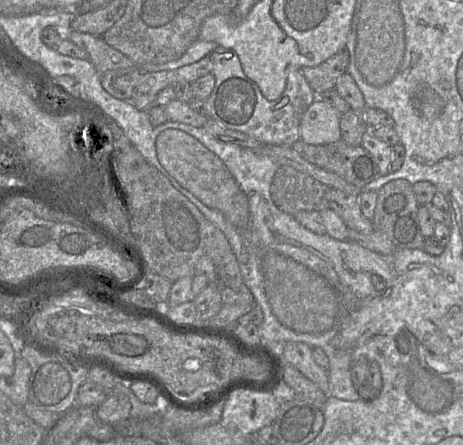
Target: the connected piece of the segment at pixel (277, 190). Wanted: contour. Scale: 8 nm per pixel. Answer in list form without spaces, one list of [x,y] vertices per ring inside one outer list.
[[[280,166],[273,177],[270,195],[278,209],[294,216],[300,211],[322,211],[329,209],[329,202],[326,199],[327,188],[328,186],[305,173],[290,166]]]

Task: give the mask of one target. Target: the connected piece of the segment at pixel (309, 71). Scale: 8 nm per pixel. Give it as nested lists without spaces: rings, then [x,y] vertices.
[[[346,46],[344,50],[334,54],[319,65],[303,67],[300,70],[319,98],[321,93],[335,88],[339,77],[347,73],[349,61],[349,52]]]

